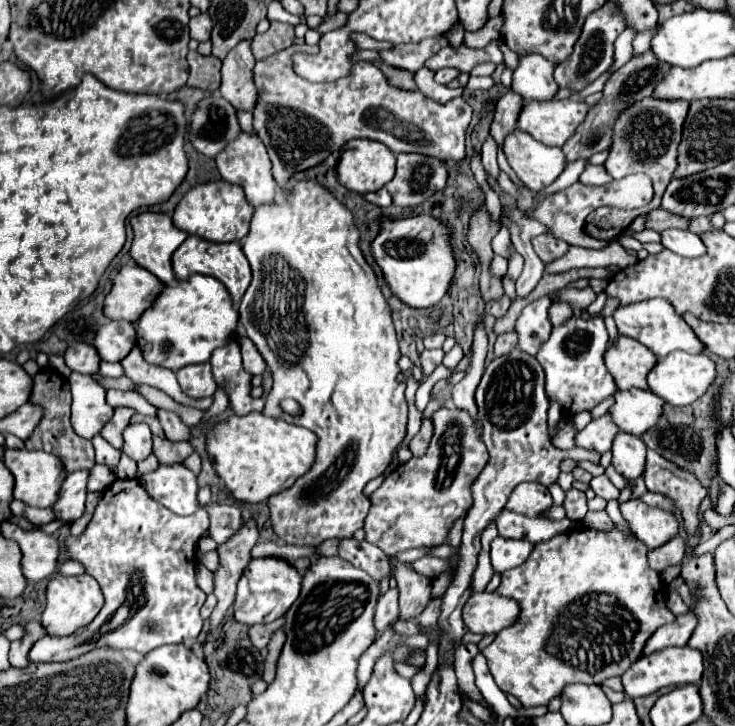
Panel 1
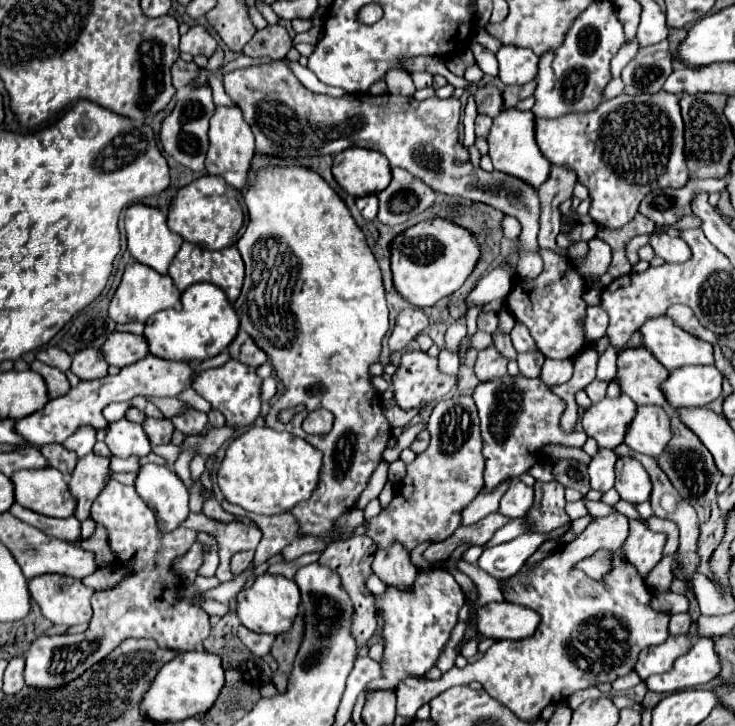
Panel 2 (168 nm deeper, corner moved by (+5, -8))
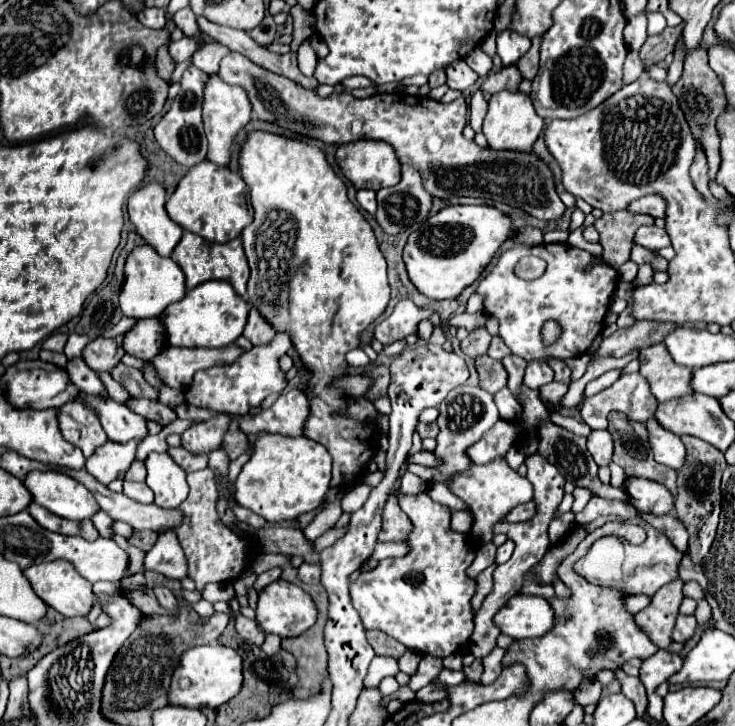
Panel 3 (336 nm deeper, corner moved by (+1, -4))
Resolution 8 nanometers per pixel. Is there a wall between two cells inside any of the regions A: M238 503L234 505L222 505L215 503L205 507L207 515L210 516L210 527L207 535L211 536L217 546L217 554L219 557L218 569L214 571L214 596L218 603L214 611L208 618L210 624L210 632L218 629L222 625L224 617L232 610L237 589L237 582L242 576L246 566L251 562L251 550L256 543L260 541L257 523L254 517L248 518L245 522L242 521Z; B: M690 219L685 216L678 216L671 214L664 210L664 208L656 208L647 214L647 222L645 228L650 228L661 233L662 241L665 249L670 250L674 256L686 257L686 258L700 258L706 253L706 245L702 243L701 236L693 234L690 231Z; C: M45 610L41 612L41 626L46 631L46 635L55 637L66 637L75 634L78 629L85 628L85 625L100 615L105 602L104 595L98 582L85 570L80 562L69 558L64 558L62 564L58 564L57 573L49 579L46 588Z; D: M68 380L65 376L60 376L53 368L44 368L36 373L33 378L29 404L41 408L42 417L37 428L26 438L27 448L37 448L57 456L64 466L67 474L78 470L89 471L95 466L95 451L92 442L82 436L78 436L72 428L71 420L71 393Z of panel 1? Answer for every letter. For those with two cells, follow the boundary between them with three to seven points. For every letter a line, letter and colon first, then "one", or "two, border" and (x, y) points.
A: two, border (244, 522), (228, 539), (218, 545)
B: two, border (688, 229), (666, 228), (661, 233)
C: two, border (57, 573), (59, 572), (65, 576), (84, 573)
D: one

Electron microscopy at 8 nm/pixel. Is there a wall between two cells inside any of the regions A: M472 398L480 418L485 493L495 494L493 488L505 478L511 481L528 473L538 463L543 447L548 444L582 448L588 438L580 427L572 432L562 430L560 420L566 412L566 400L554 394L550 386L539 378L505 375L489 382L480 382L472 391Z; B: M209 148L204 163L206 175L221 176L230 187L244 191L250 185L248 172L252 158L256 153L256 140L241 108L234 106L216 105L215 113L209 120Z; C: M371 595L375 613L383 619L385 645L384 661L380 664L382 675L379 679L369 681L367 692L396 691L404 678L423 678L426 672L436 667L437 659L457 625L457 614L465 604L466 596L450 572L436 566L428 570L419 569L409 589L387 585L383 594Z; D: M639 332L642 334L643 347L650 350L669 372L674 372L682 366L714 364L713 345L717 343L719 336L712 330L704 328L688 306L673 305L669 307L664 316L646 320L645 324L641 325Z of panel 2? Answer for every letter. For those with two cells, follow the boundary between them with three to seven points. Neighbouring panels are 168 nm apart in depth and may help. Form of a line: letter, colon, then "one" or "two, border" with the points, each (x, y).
A: one
B: one
C: one
D: two, border (664, 315), (692, 335), (708, 341), (712, 345)

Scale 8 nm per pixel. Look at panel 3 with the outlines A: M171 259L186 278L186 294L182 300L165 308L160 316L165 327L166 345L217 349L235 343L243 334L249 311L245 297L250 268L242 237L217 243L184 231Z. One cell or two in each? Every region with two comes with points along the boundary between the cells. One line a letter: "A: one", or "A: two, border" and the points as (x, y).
A: two, border (186, 291), (198, 283), (209, 279), (223, 279), (236, 293), (244, 298)

